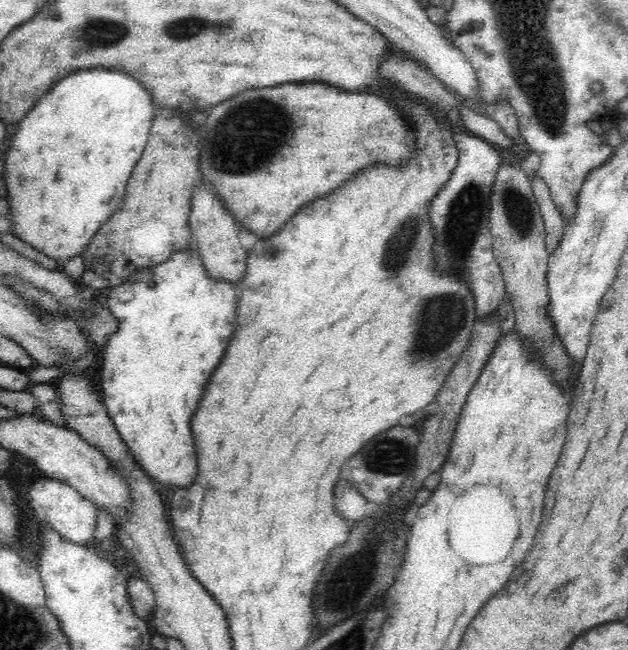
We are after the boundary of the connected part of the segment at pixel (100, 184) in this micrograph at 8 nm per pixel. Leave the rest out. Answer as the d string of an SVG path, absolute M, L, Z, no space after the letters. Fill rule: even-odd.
M78 69L74 73L68 74L61 81L55 82L51 89L39 98L39 101L19 120L18 129L12 138L7 142L6 150L1 158L5 163L5 172L2 180L7 186L7 200L13 221L13 235L21 241L28 243L31 247L42 252L50 258L55 258L60 266L76 255L81 255L92 240L92 236L108 218L112 217L121 208L121 202L126 192L126 186L136 162L140 160L148 142L148 132L152 126L156 110L152 95L148 94L148 89L137 81L136 78L118 69Z

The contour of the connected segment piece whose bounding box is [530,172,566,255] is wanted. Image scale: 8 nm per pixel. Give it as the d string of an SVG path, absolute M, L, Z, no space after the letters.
M536 172L530 181L531 189L536 197L542 219L544 220L545 242L549 255L560 246L560 240L564 236L565 220L554 204L550 189L546 182Z

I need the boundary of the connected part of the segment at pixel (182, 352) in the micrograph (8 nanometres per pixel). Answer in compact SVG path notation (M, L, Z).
M192 247L176 251L159 265L138 270L126 282L110 286L105 306L119 325L99 353L98 384L118 434L156 485L184 488L190 486L198 474L190 418L196 412L204 386L218 366L222 350L226 350L236 328L238 293L232 283L209 278L200 261L200 253Z

